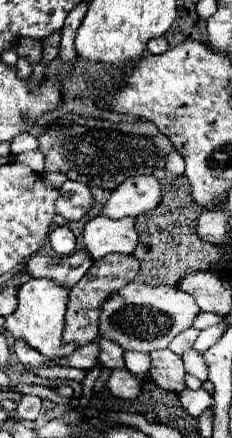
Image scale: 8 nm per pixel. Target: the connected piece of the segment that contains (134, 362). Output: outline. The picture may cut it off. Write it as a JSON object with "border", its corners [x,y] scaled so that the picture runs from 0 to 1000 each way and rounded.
{"border":[[[543,801],[543,806],[534,806],[534,824],[543,824],[543,838],[552,838],[578,856],[595,856],[595,852],[638,856],[638,847],[647,847],[647,811],[629,811],[629,806]]]}

